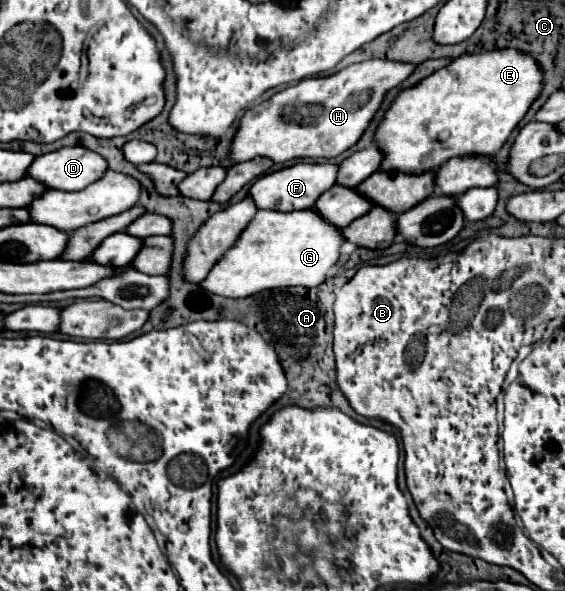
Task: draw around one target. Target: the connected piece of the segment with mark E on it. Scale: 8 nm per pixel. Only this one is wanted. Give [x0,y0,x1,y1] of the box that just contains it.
[375,49,543,173]

